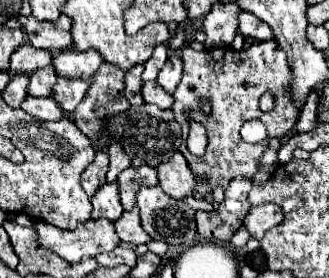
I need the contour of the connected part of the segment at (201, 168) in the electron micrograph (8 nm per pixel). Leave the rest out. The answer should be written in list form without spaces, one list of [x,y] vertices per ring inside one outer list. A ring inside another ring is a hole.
[[[252,42],[248,48],[234,50],[232,46],[220,46],[220,48],[204,48],[202,52],[192,50],[190,46],[184,46],[180,52],[180,58],[184,62],[184,76],[174,92],[174,118],[182,126],[182,146],[180,152],[184,152],[186,160],[190,162],[190,170],[196,174],[204,174],[208,178],[210,186],[222,186],[226,188],[232,178],[244,176],[252,178],[260,170],[262,154],[268,148],[268,138],[288,138],[294,130],[294,124],[298,120],[300,112],[294,112],[290,104],[286,104],[286,96],[282,96],[282,84],[290,80],[290,70],[286,68],[286,56],[274,48],[274,42]],[[264,92],[274,92],[274,110],[262,112],[258,106],[258,100]],[[202,100],[208,100],[212,104],[212,112],[202,112]],[[182,110],[192,110],[192,120],[200,122],[208,132],[208,148],[202,158],[196,158],[186,148],[186,134],[190,124],[182,116]],[[258,118],[264,122],[268,130],[268,138],[258,144],[248,144],[240,136],[240,128],[246,120]]]

